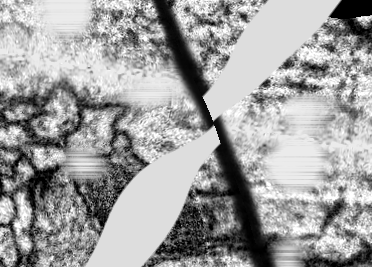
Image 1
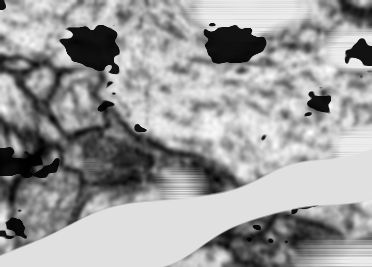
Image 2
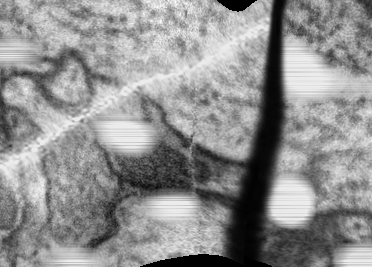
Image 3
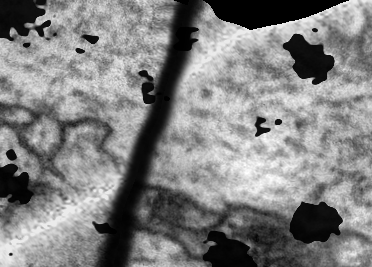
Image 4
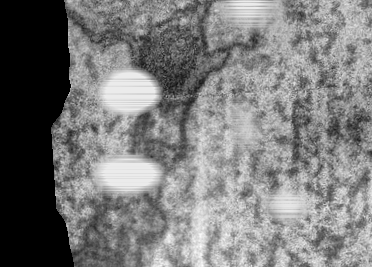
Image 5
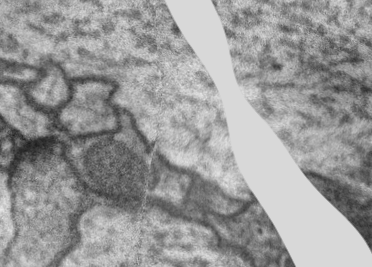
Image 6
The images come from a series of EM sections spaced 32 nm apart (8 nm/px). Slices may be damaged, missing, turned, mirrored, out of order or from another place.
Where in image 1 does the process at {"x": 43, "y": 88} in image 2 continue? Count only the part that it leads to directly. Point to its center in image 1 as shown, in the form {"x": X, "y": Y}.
{"x": 59, "y": 117}

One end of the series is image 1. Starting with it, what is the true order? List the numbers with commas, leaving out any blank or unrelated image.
1, 5, 3, 6, 4, 2

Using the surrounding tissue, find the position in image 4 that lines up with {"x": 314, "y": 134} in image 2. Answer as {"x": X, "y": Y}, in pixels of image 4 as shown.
{"x": 293, "y": 168}

